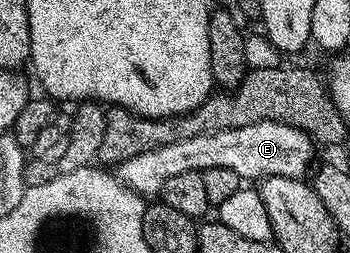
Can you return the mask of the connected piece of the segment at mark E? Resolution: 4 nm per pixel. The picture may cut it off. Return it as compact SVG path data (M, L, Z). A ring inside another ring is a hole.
M264 119L235 129L208 131L180 139L171 145L163 145L159 149L151 149L147 153L139 153L139 157L123 161L116 168L115 174L126 187L142 197L156 196L163 189L167 177L176 177L179 173L188 171L203 173L212 167L231 169L242 181L260 181L266 175L295 179L306 174L304 171L313 159L313 147L315 148L314 140L305 131L286 123Z

